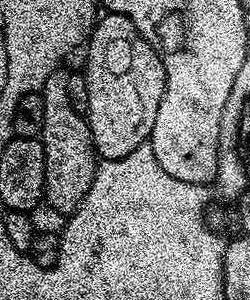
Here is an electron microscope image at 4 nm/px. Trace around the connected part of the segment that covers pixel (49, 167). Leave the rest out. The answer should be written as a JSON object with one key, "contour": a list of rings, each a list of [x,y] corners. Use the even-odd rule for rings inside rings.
{"contour":[[[66,68],[54,69],[45,79],[41,90],[45,103],[45,123],[41,140],[45,151],[45,187],[43,196],[46,204],[51,204],[59,213],[74,214],[81,199],[89,191],[95,178],[97,154],[91,138],[91,129],[84,114],[77,112],[69,99],[69,79],[71,73]]]}

